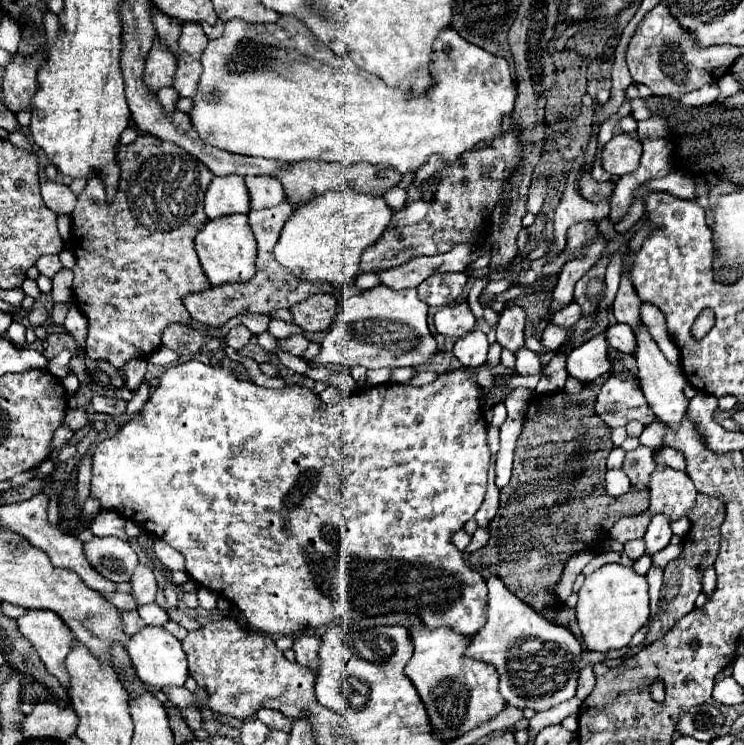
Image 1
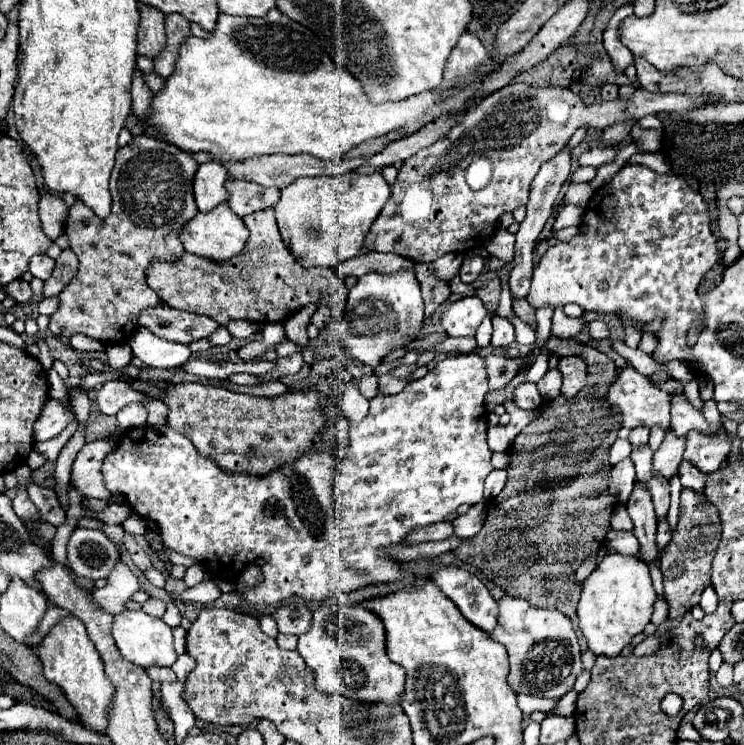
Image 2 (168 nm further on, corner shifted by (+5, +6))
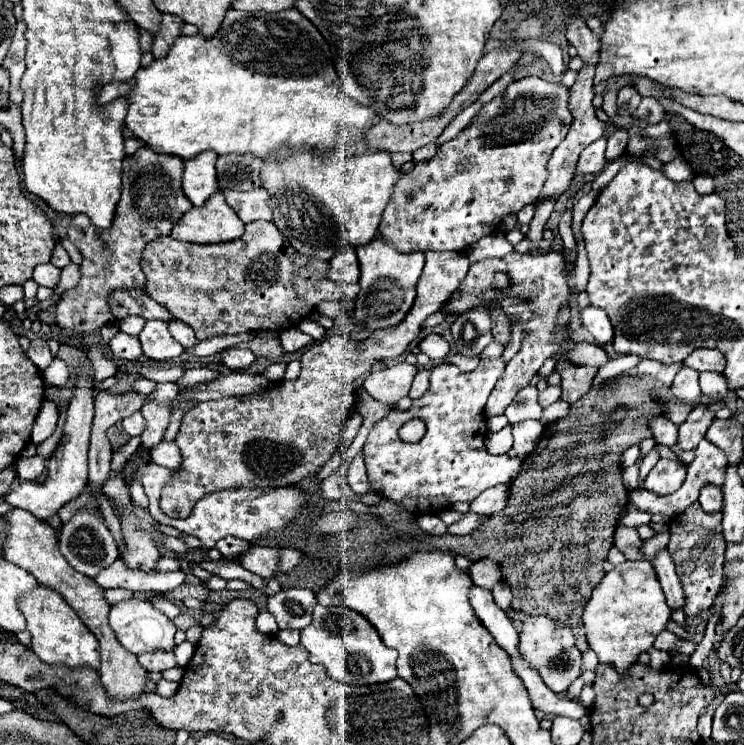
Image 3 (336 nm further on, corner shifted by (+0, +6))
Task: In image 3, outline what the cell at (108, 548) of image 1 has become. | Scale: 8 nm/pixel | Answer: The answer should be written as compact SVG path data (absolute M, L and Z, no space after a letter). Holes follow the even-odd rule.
M77 512L69 522L63 524L63 528L59 532L59 548L61 548L61 554L67 558L67 562L77 572L81 572L89 578L95 578L101 570L105 570L119 558L119 550L117 550L117 544L113 540L111 532L91 512Z

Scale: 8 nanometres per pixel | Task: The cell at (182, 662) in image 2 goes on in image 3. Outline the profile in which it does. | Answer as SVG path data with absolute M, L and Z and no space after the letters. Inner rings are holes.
M185 640L183 644L179 644L179 646L173 650L179 668L185 668L185 666L189 664L189 658L193 656L193 650L195 650L195 644L191 644L189 640Z

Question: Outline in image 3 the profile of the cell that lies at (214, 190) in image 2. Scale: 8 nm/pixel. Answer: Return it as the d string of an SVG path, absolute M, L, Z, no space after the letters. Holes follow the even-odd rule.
M203 152L193 160L185 160L183 192L193 206L203 206L211 194L219 190L215 160L217 152Z

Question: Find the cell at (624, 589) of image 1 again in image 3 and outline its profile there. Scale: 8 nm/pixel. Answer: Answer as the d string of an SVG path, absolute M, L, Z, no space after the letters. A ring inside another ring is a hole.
M625 560L609 570L595 586L583 612L583 624L591 650L597 654L599 662L611 664L619 674L625 672L629 664L635 664L641 652L647 652L653 646L655 636L665 630L669 618L671 608L667 608L665 594L649 560Z

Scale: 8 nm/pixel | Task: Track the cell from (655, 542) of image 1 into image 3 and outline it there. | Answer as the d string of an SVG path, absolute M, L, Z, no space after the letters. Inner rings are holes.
M661 458L643 480L643 486L651 492L667 494L675 492L683 480L685 480L685 464Z

